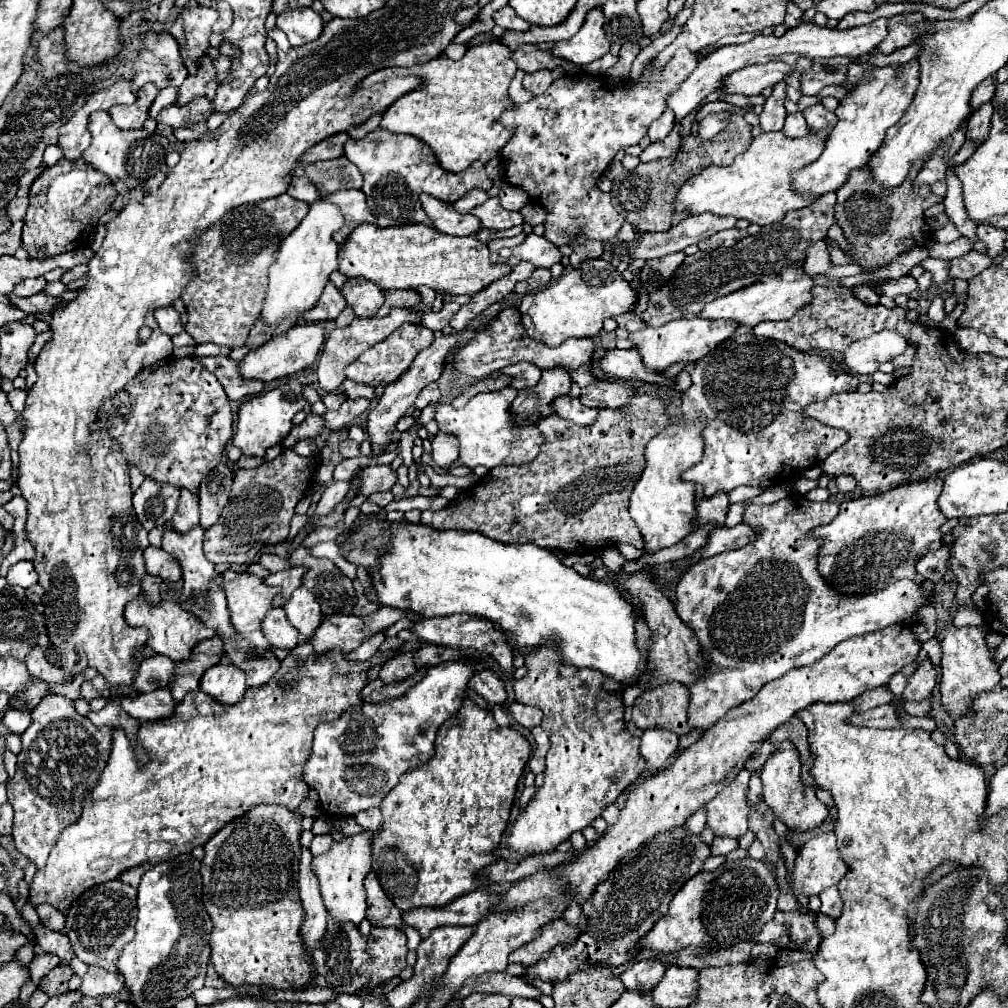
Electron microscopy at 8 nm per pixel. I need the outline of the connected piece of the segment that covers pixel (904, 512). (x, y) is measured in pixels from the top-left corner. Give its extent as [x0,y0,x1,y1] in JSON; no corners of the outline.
[807,478,958,596]

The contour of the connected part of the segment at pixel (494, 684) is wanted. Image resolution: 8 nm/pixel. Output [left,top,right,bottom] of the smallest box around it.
[467,670,507,704]

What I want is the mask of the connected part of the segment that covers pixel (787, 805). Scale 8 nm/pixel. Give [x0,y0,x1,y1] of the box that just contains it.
[761,740,829,830]

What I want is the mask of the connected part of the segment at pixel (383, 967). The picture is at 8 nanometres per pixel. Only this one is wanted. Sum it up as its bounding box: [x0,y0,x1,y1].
[339,928,407,994]

